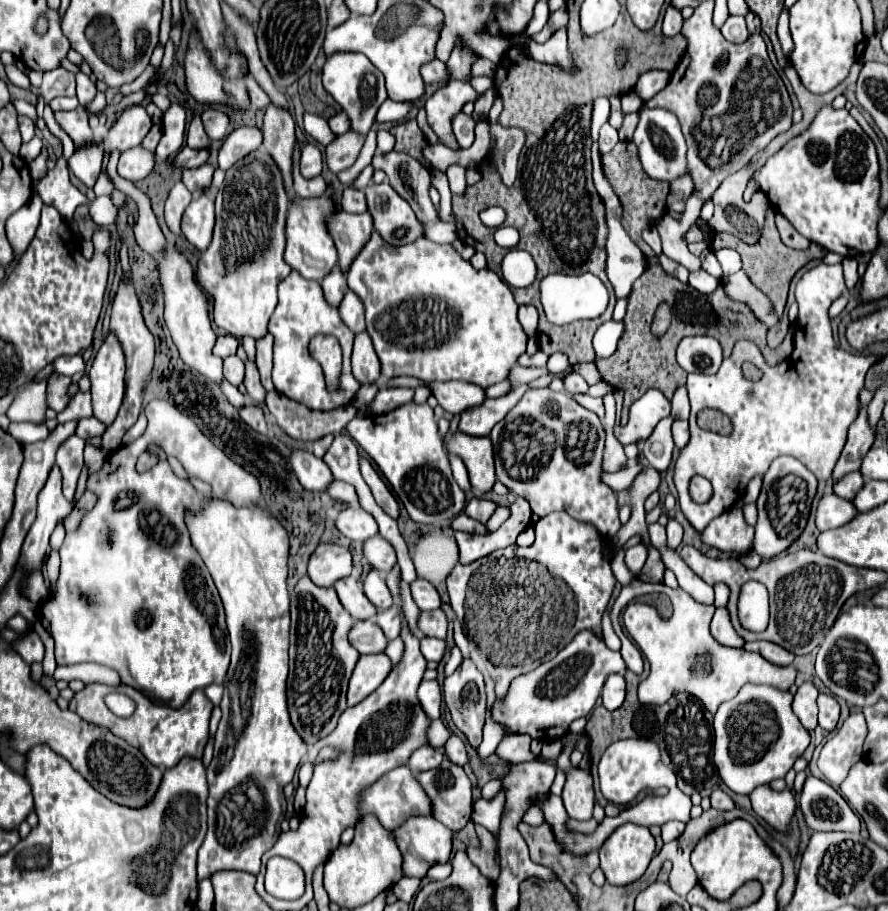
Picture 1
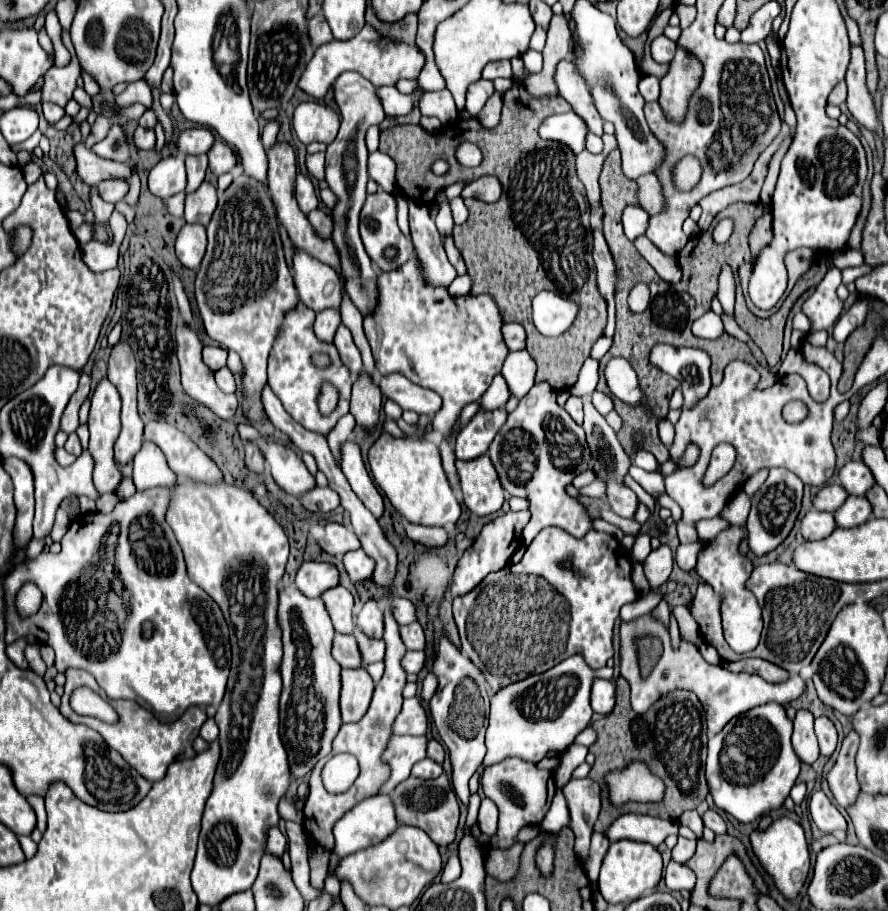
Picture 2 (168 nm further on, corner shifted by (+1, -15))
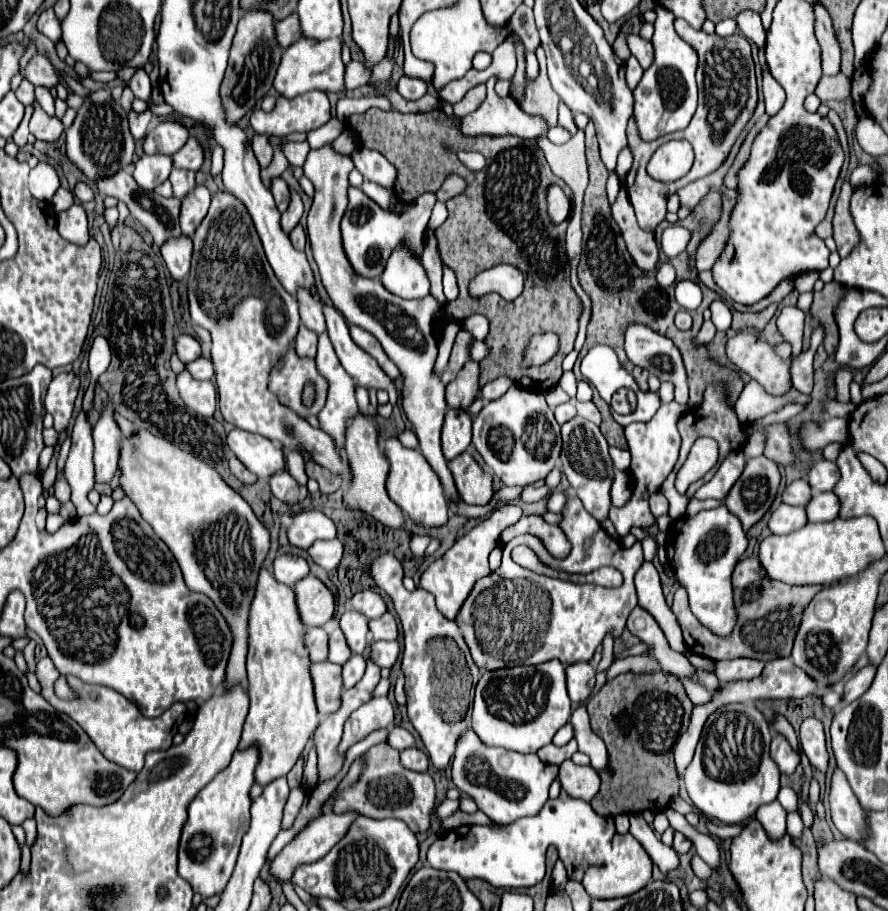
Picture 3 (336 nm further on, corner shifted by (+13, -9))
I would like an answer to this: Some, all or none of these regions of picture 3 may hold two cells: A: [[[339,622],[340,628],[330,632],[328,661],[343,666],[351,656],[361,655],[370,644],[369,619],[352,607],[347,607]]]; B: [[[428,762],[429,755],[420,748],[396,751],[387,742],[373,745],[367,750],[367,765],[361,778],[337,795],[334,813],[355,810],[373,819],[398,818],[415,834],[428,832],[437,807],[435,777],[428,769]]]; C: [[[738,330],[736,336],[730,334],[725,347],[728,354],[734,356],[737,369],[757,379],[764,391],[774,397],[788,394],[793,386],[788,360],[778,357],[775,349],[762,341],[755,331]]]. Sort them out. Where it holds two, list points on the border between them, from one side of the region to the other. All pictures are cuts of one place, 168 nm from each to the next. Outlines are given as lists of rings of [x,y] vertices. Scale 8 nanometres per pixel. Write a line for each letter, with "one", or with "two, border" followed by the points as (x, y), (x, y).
A: two, border (340, 627), (347, 645), (353, 654)
B: two, border (399, 751), (398, 759), (408, 769), (428, 771)
C: one

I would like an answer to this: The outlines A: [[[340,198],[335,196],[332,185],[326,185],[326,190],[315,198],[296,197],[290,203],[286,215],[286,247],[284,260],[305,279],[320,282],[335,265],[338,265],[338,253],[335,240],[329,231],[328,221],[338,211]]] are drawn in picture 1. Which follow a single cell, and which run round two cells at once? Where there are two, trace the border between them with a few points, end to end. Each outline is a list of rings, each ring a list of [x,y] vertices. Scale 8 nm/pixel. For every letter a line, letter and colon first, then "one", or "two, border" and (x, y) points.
A: one

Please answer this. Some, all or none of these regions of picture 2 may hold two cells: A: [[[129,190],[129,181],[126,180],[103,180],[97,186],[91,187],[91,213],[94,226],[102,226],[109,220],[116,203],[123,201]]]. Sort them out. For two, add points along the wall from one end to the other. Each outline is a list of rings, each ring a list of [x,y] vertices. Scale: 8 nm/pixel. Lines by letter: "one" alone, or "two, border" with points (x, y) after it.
A: two, border (97, 186), (96, 193), (105, 201), (115, 204)

